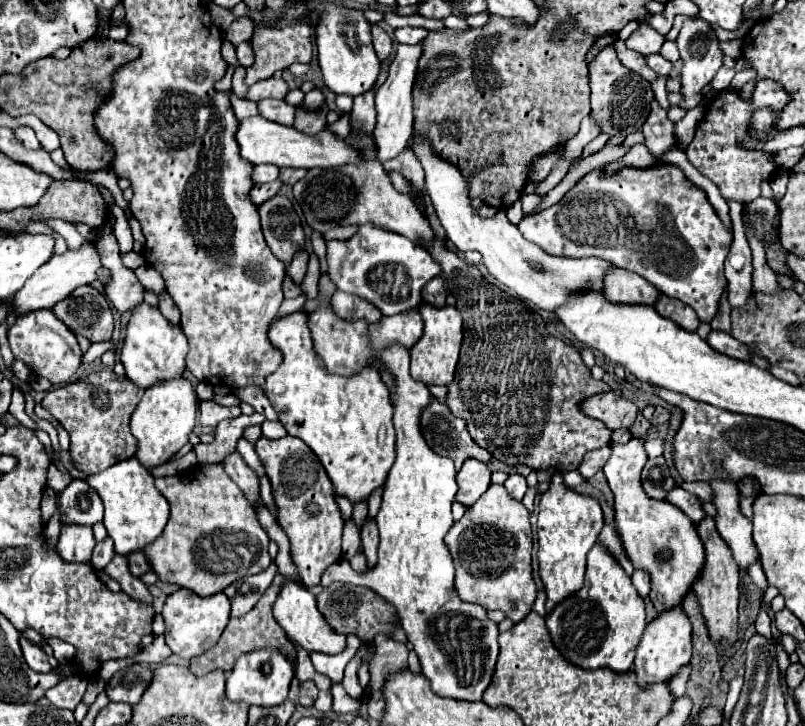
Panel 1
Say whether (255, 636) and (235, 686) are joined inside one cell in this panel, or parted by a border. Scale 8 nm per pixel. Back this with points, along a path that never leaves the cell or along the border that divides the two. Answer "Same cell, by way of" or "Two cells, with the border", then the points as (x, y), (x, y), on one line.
Two cells, with the border (226, 674), (232, 671), (232, 668), (236, 665), (236, 660), (248, 652), (276, 649), (288, 661)

